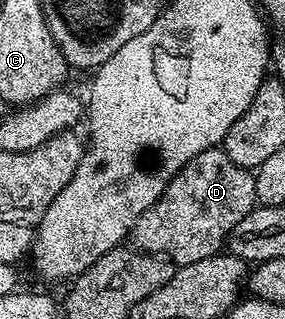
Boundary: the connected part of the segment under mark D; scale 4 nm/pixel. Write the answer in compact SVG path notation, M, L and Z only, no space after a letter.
M221 147L208 151L200 151L194 159L173 177L168 187L162 192L162 197L140 219L136 219L132 234L133 248L141 249L144 253L160 253L170 258L175 266L181 267L188 263L200 263L200 259L217 257L227 244L232 227L244 219L256 208L256 183L251 170L240 167L228 159Z

